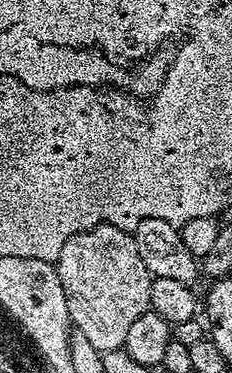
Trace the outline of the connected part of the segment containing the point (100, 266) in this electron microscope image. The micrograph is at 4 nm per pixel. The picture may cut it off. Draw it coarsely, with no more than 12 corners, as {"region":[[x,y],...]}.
{"region":[[98,224],[56,267],[71,325],[119,351],[151,311],[133,235]]}

